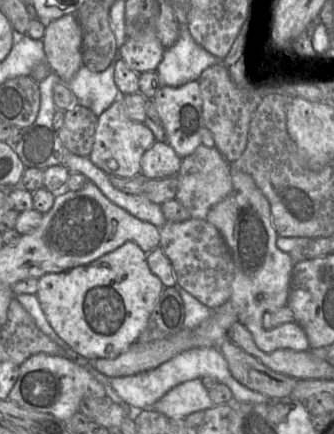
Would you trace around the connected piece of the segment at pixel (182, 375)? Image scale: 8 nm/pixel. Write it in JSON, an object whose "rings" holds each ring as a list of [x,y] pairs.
{"rings":[[[199,347],[184,351],[172,359],[162,363],[158,367],[137,373],[135,375],[109,378],[109,386],[116,396],[128,408],[145,408],[152,406],[162,396],[175,386],[193,379],[202,379],[210,376],[216,378],[219,383],[227,385],[233,394],[235,402],[240,403],[267,403],[280,402],[286,399],[272,399],[262,393],[251,390],[234,378],[230,372],[228,363],[217,347]]]}

